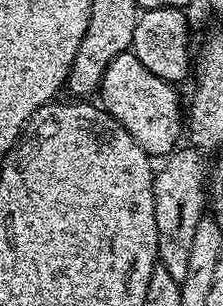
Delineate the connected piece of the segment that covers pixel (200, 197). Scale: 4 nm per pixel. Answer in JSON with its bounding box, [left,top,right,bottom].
[154,149,206,284]

